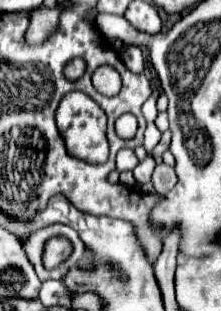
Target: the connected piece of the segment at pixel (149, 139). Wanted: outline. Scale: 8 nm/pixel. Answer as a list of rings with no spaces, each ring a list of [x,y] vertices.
[[[148,123],[146,133],[144,133],[144,149],[150,153],[152,147],[154,147],[158,141],[160,141],[160,131],[158,131],[158,127],[156,127],[154,123]]]

